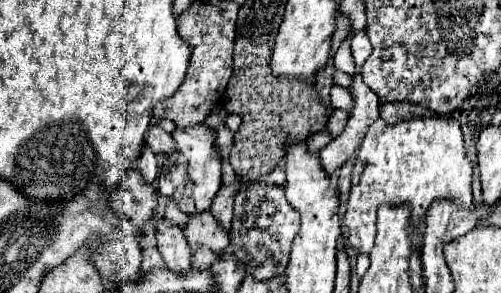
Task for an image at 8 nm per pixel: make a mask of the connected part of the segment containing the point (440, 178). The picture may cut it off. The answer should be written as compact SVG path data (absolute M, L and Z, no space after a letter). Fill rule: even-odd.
M418 116L410 120L400 120L396 124L386 124L382 118L374 120L370 128L366 130L366 136L358 148L356 154L356 164L352 170L352 192L350 192L350 202L348 210L344 216L344 222L350 230L350 246L358 254L368 254L373 248L376 236L377 210L382 202L392 202L392 204L410 204L412 208L412 224L410 224L410 234L414 242L418 242L418 222L422 222L424 212L428 206L438 200L438 198L448 198L456 200L462 206L472 204L472 164L466 158L464 150L464 138L462 138L462 128L458 120L452 118L440 118L440 116Z

